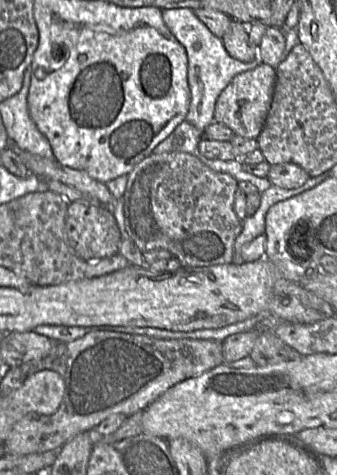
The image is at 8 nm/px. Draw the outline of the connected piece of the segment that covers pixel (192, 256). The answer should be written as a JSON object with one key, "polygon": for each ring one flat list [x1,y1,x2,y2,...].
{"polygon":[[185,152,169,153,151,153,140,161,131,172,127,174,127,184,121,201,125,231,137,247,146,253,155,249,167,250,178,259,182,267,207,267,221,264,231,264,234,259,234,245,236,238,242,231,242,220,240,220,234,211,235,192,238,189,238,181,227,173,220,173,212,170,197,157]]}

